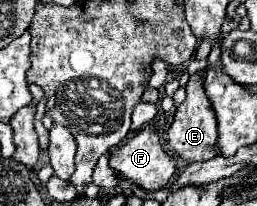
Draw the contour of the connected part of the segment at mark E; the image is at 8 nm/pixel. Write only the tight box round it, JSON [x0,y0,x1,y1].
[168,73,218,161]

